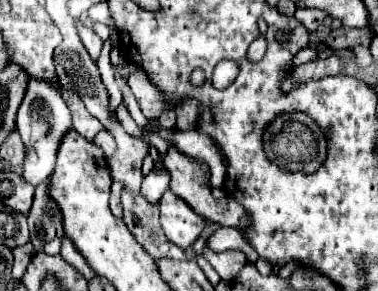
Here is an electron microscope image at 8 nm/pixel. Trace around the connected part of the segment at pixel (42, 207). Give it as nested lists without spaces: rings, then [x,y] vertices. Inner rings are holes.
[[[50,179],[42,181],[34,193],[34,205],[28,213],[28,225],[32,235],[34,251],[42,251],[44,245],[52,239],[64,239],[64,225],[62,225],[62,211],[56,201],[48,195]]]

